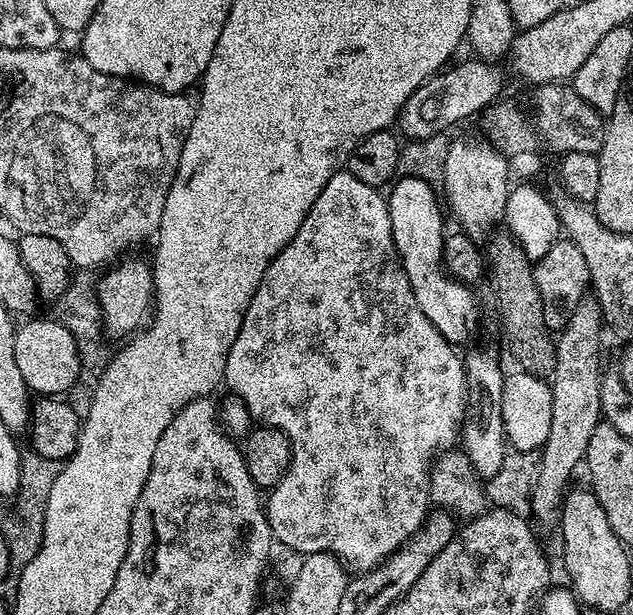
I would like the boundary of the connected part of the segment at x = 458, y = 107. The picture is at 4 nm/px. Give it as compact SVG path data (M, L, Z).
M469 57L466 63L458 67L450 66L432 75L428 81L403 105L399 116L399 128L406 135L406 140L420 141L436 135L445 135L448 127L469 119L472 115L480 116L490 105L498 102L501 91L500 66L490 65L486 60Z

